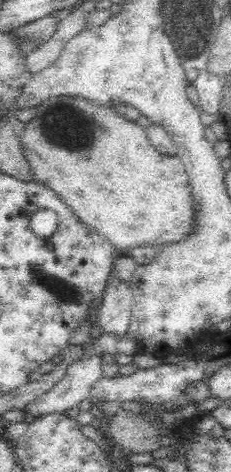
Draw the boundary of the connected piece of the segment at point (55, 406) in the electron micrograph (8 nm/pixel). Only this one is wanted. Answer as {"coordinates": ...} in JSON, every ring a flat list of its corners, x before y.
{"coordinates":[[102,332,93,342,88,341,88,345,83,349,82,358,67,367,67,373,62,377,50,391,39,397,36,401,26,404,24,412,33,416,35,419,48,415,48,413,64,413,79,403,89,399,92,387,97,380,103,377,101,369,103,356,116,356,117,353,126,353,134,356,137,352,134,342,126,336,116,336,108,332]]}

